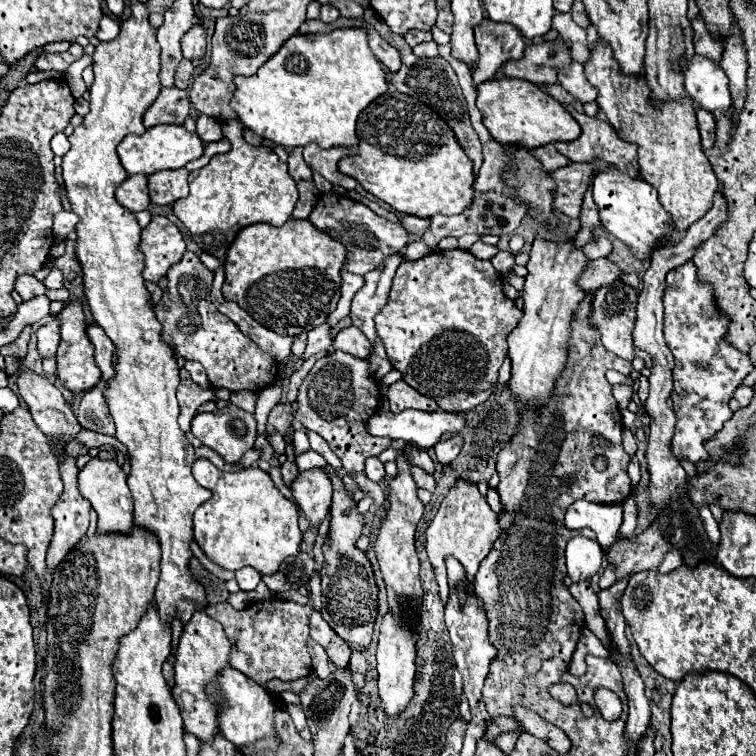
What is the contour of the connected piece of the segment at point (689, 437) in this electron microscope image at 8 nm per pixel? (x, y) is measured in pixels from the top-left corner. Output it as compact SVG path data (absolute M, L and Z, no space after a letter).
M689 260L683 266L667 274L667 288L663 292L663 334L669 350L675 356L673 368L673 410L677 416L675 434L671 438L671 452L677 460L689 460L693 464L709 460L705 442L717 436L723 424L733 416L729 400L753 370L749 354L733 348L725 336L729 328L729 316L717 308L713 288L699 282L697 268Z

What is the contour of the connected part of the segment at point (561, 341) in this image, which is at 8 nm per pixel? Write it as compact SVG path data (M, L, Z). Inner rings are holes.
M537 238L533 242L531 248L531 260L527 264L529 276L525 278L525 286L523 286L523 302L525 302L525 314L519 322L519 326L509 334L509 356L513 362L511 368L511 390L513 394L519 398L519 412L525 404L537 406L549 400L549 394L555 388L555 378L565 370L565 362L567 362L567 342L569 342L569 330L571 330L571 318L573 312L577 310L579 302L585 298L585 290L581 290L577 286L577 278L583 272L585 264L589 260L585 258L583 250L575 250L573 248L573 240L563 242L563 244L547 244L541 238Z

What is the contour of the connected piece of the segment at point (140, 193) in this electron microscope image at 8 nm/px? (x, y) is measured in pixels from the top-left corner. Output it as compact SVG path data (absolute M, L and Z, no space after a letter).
M137 174L137 176L127 176L125 184L121 184L115 192L117 200L121 206L125 206L131 212L139 212L145 210L151 200L149 200L149 192L147 192L147 176L145 174Z

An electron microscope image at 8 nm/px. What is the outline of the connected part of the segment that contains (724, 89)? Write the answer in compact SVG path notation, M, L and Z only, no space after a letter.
M697 54L681 62L685 64L685 90L693 96L695 106L701 106L709 112L729 110L729 78L725 76L723 68Z

